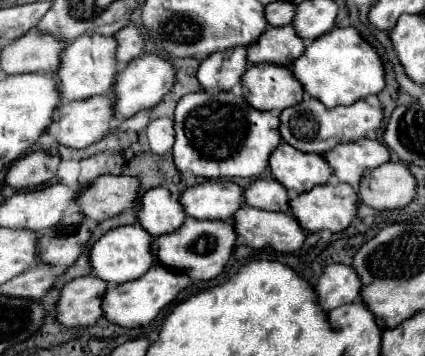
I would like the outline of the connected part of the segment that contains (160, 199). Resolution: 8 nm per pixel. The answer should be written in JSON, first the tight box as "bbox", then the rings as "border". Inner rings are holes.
{"bbox":[138,186,186,236],"border":[[[164,186],[148,190],[140,198],[140,204],[142,208],[138,210],[138,224],[150,236],[162,236],[174,232],[186,218],[184,210],[180,208],[180,202],[172,198]]]}

